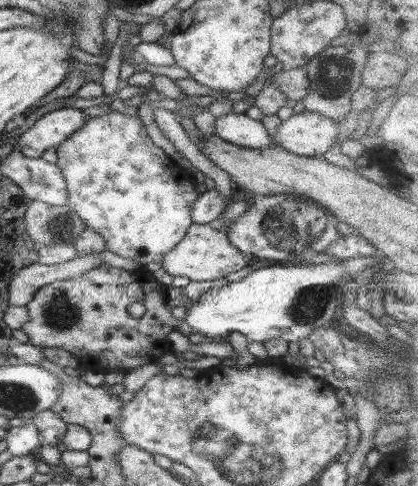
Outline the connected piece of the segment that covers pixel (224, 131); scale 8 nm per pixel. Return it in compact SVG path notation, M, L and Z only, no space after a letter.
M228 113L218 117L215 122L215 134L222 140L258 150L272 144L272 139L262 121L252 119L245 113Z

